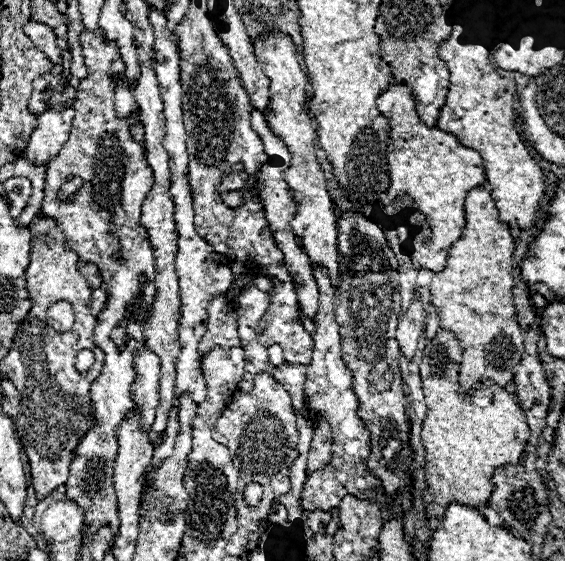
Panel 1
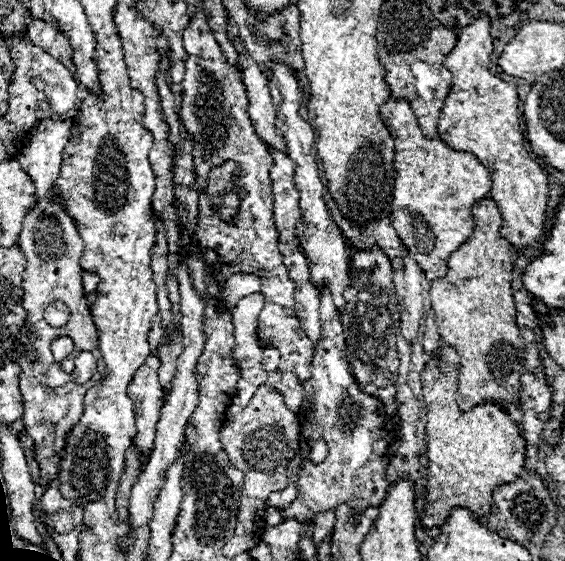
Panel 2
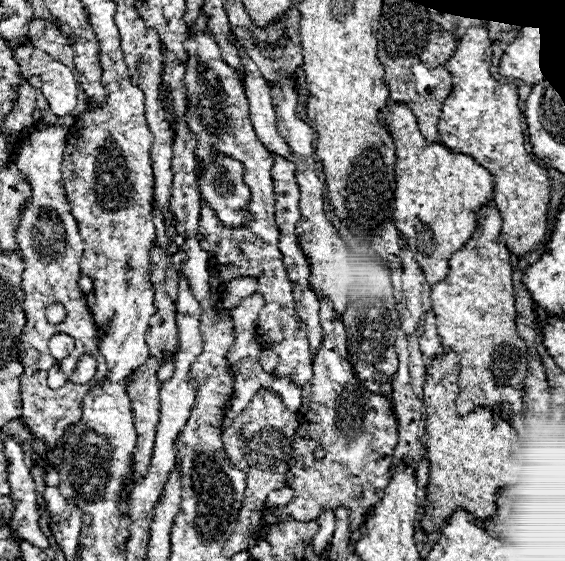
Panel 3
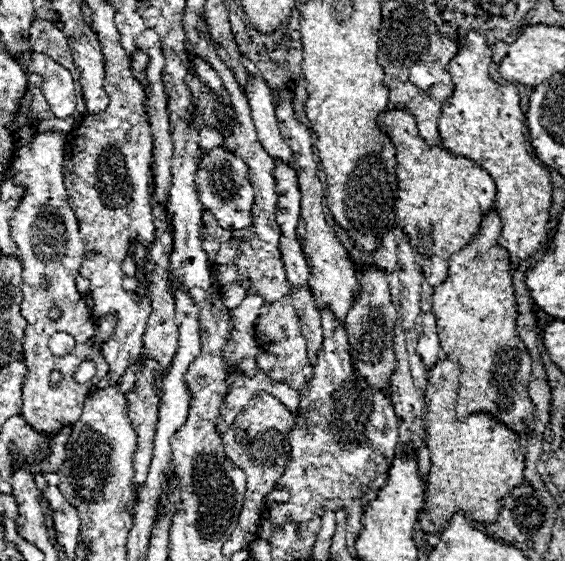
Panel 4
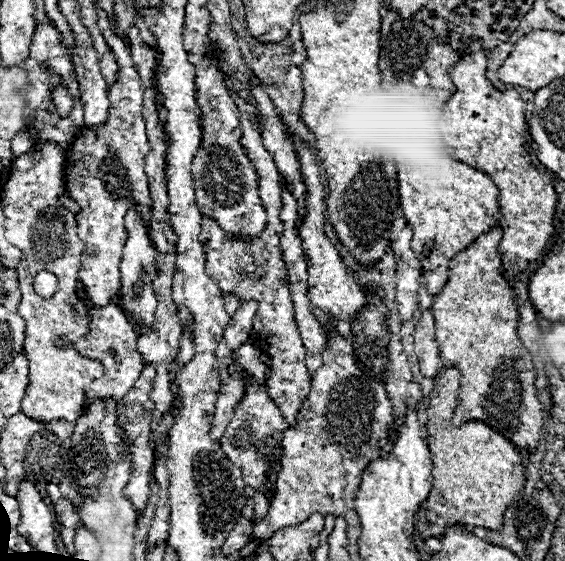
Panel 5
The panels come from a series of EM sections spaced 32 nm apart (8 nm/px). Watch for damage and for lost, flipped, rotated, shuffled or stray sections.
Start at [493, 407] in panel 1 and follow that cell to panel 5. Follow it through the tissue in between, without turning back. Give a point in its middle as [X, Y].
[477, 471]

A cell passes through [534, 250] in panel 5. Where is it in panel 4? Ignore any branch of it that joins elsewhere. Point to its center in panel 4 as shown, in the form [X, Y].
[482, 121]

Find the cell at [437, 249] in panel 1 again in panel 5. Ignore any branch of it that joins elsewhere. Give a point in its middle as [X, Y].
[447, 204]

